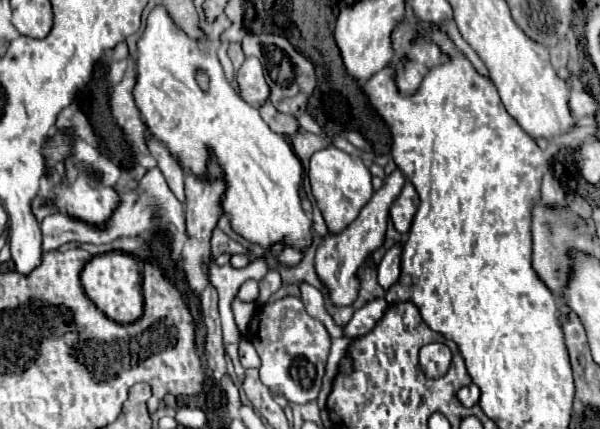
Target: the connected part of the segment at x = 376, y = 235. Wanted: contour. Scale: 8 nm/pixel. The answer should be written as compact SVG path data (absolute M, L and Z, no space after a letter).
M393 171L393 175L389 175L385 179L385 185L379 191L375 191L371 201L361 209L357 219L353 223L349 223L341 233L329 233L327 237L323 237L321 245L317 247L315 271L317 271L319 281L327 287L329 301L335 307L353 305L353 301L357 299L357 295L359 295L357 271L363 265L363 261L371 255L371 251L375 251L383 243L385 229L387 229L389 207L391 207L393 199L399 195L403 183L405 183L405 179L403 179L401 171Z

